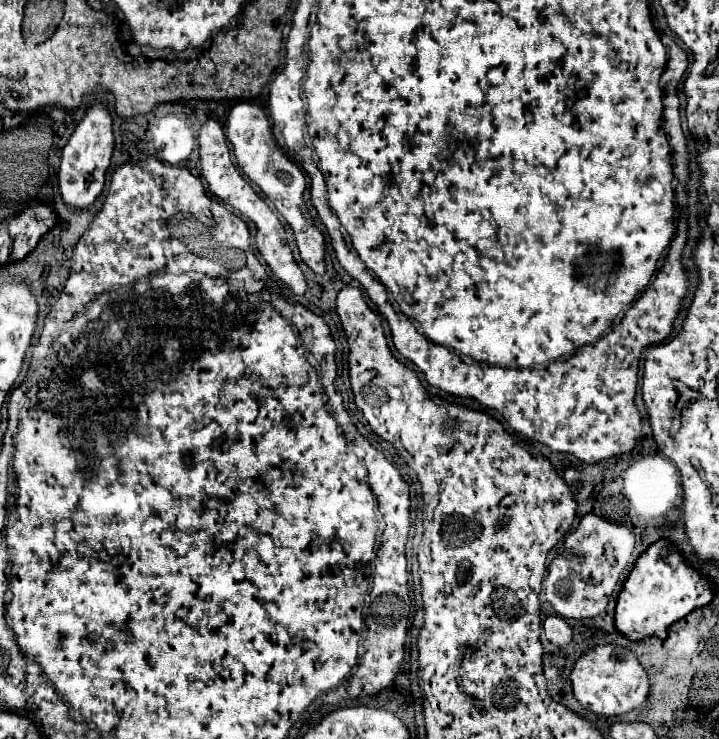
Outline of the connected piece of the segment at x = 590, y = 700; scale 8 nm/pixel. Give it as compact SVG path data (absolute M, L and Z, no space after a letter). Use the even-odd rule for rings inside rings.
M597 644L587 650L573 666L571 672L573 694L583 704L585 710L603 716L617 716L631 712L641 706L649 694L649 678L637 656L623 646L615 644Z

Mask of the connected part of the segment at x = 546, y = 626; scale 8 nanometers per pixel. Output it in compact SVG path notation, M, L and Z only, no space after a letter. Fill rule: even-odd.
M547 616L543 622L543 630L545 630L547 640L557 646L567 646L573 638L569 624L565 624L565 620L559 616ZM551 620L555 620L555 622L551 622Z

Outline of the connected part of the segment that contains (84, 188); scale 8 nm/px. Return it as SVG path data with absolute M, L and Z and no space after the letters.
M93 102L83 120L73 130L63 156L61 156L61 168L59 168L59 186L63 202L71 208L85 208L93 204L93 200L103 192L105 186L105 174L111 164L111 154L115 146L113 136L113 120L109 114L109 108L105 102Z

